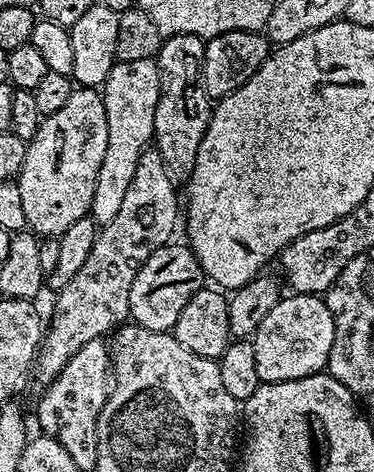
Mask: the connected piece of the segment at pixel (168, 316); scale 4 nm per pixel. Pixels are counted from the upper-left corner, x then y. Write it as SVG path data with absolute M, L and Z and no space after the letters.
M175 245L157 248L157 252L153 252L153 256L149 256L149 260L145 260L137 272L133 288L129 288L129 318L136 326L149 328L153 332L174 331L177 316L181 316L181 308L189 304L197 291L204 289L205 275L190 245Z

